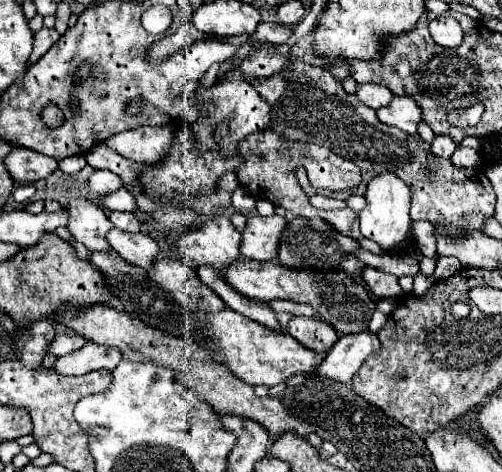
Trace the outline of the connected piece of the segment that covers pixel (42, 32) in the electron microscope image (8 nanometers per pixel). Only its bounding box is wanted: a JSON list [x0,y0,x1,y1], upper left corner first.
[31,27,61,63]

